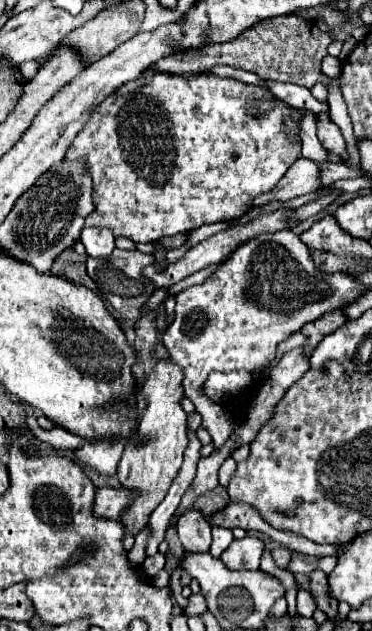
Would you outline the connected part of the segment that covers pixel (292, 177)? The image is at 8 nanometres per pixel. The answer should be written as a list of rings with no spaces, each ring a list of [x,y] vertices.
[[[301,157],[289,167],[281,183],[277,183],[277,187],[271,191],[271,195],[265,195],[265,199],[257,199],[257,205],[265,205],[273,199],[287,201],[317,191],[319,187],[321,187],[321,167],[313,159]]]

